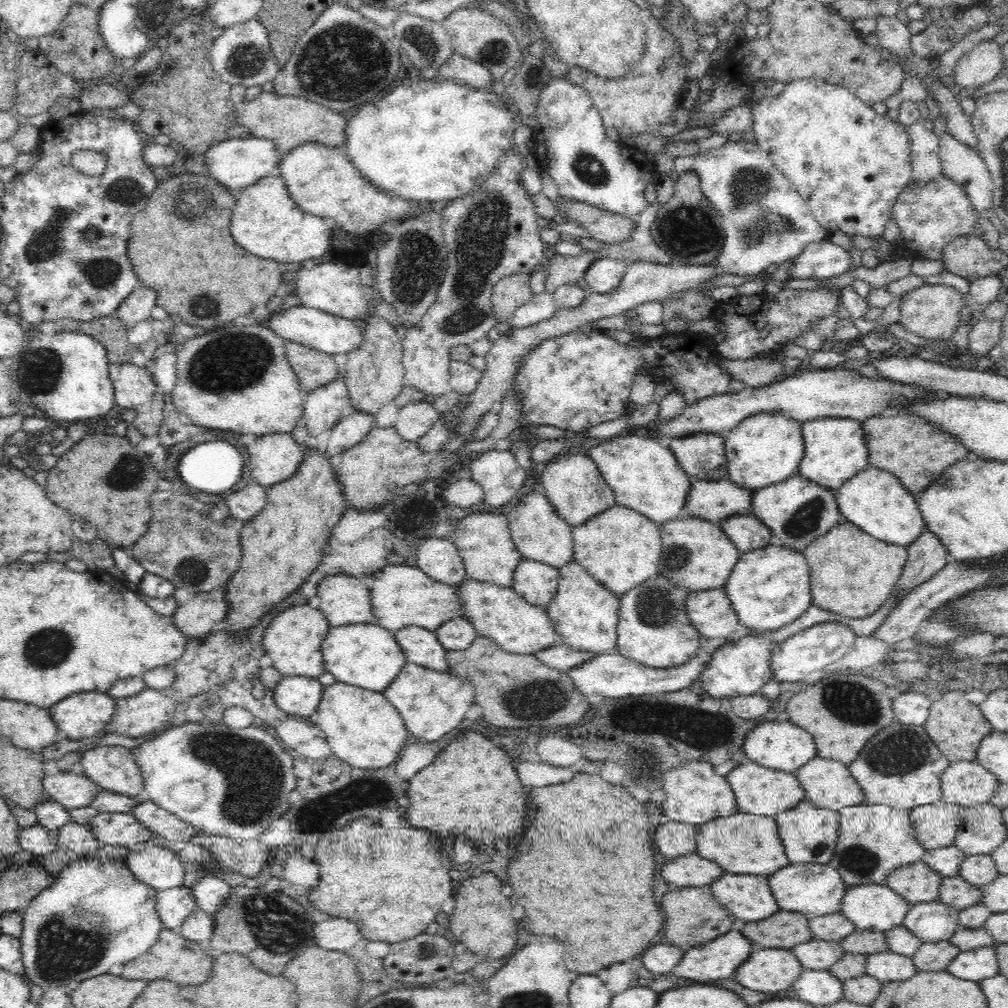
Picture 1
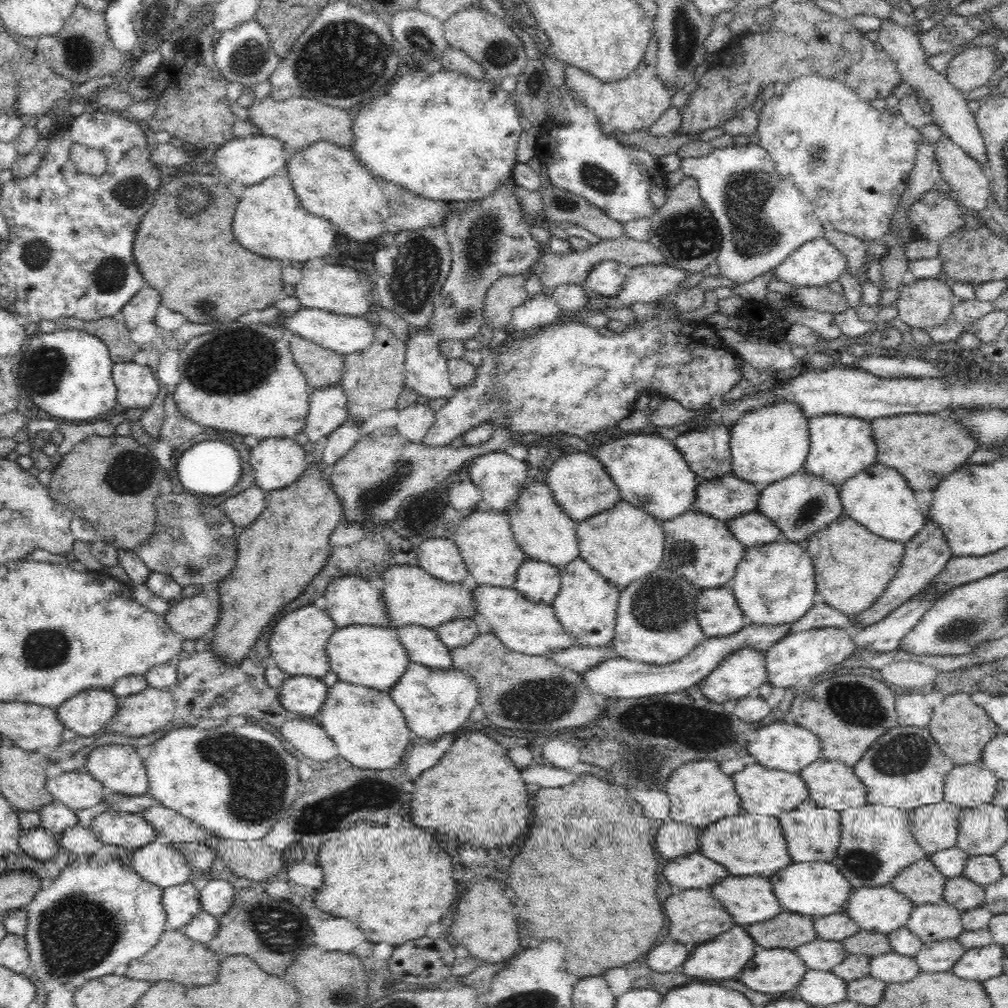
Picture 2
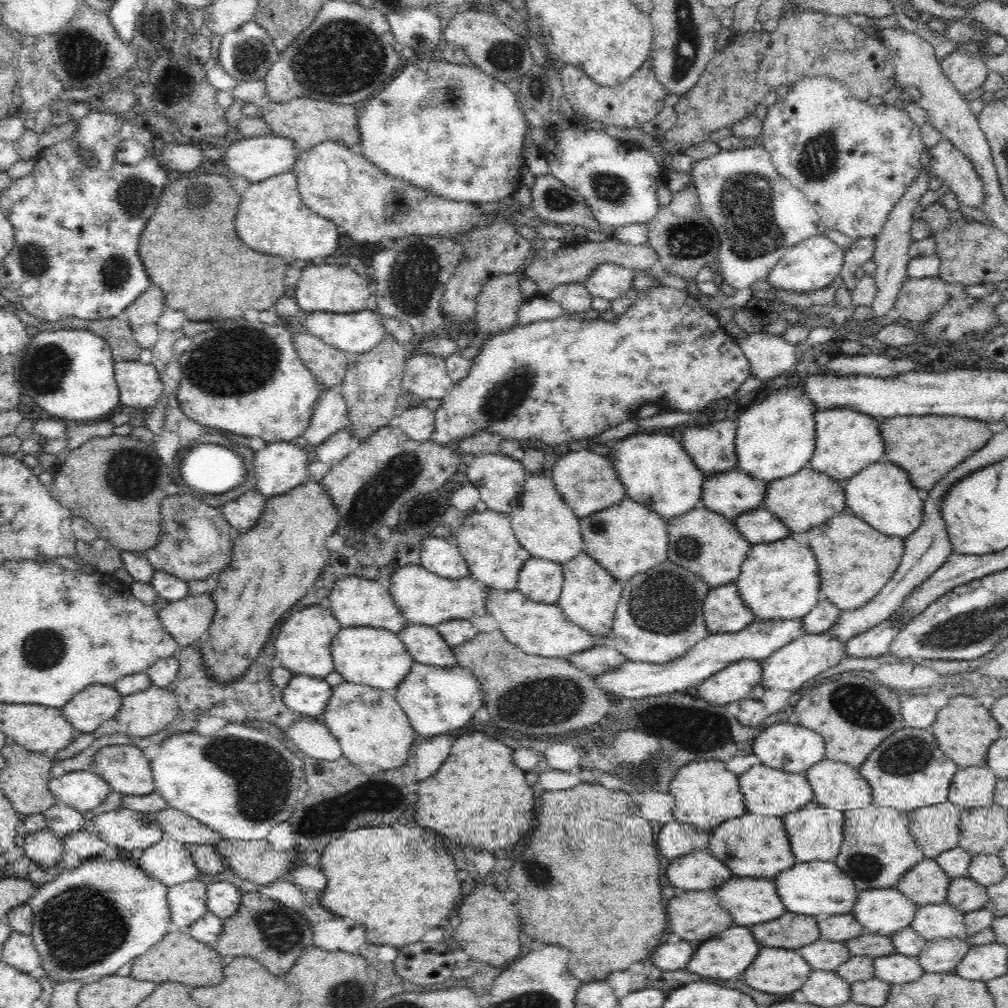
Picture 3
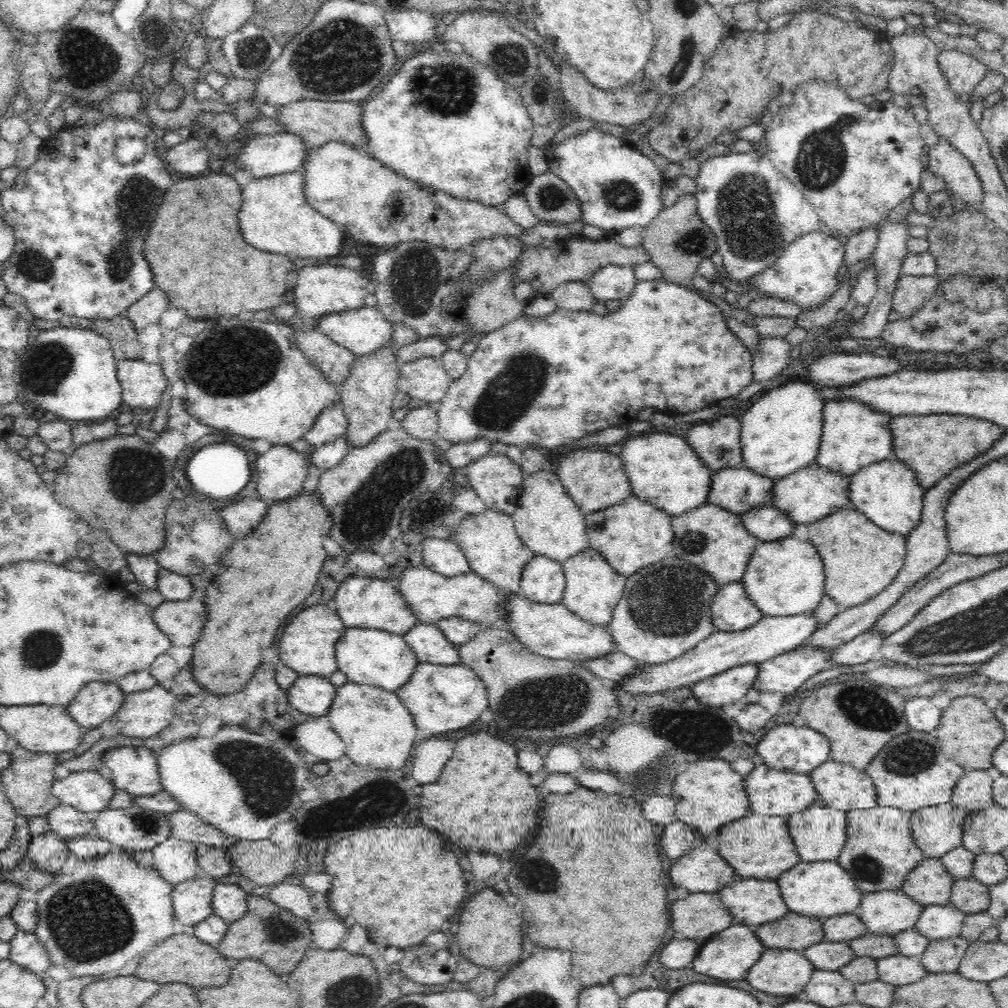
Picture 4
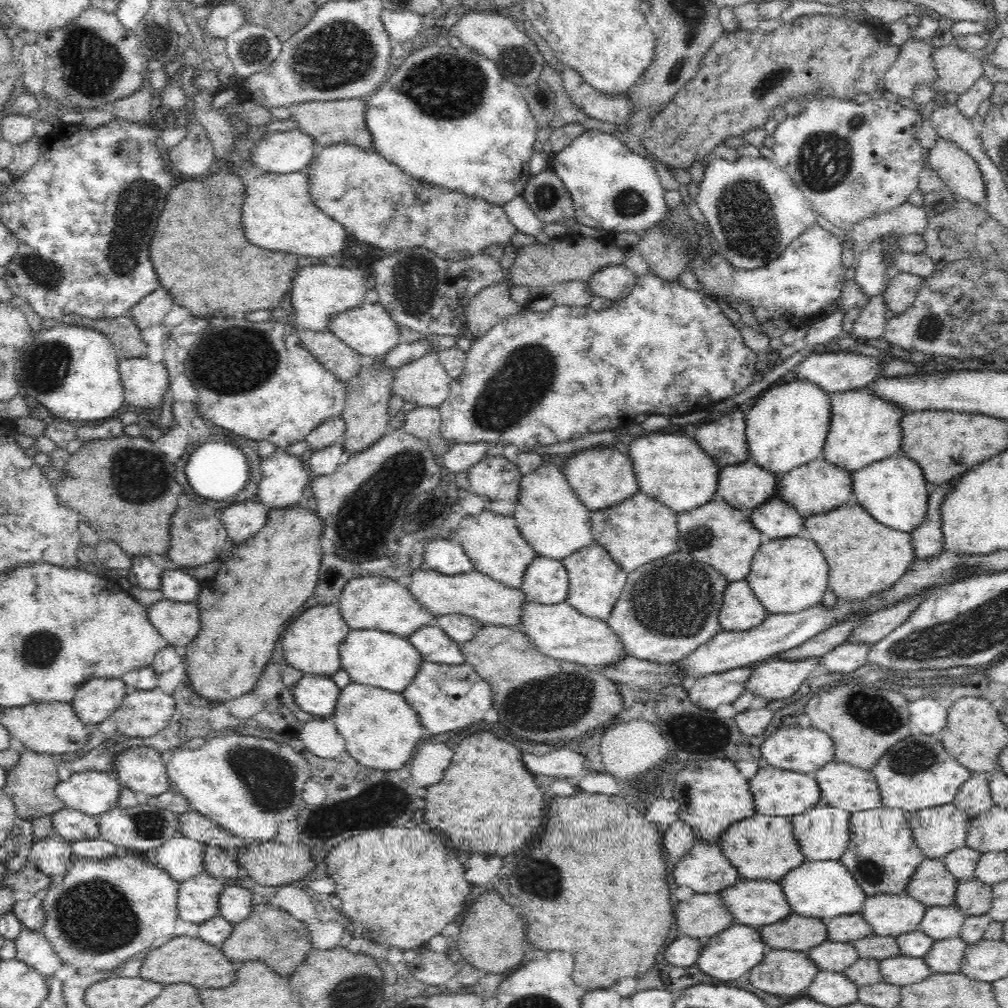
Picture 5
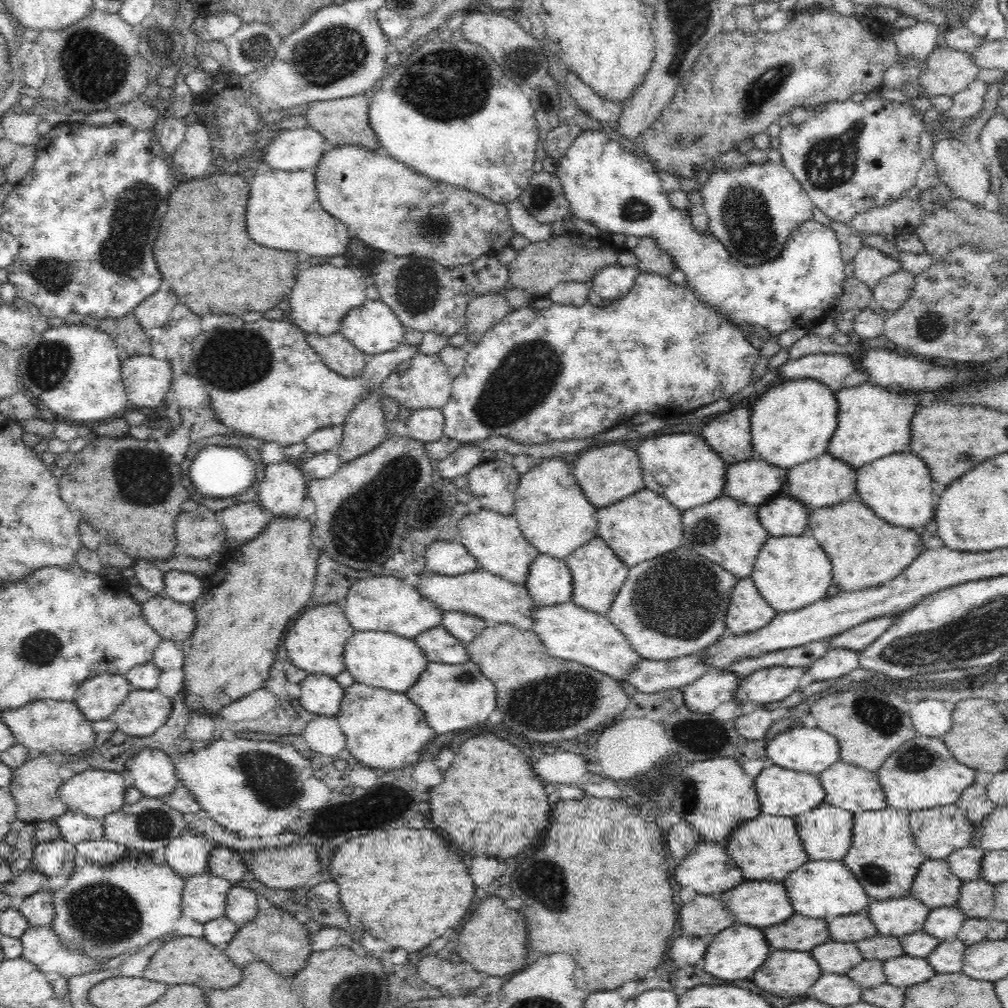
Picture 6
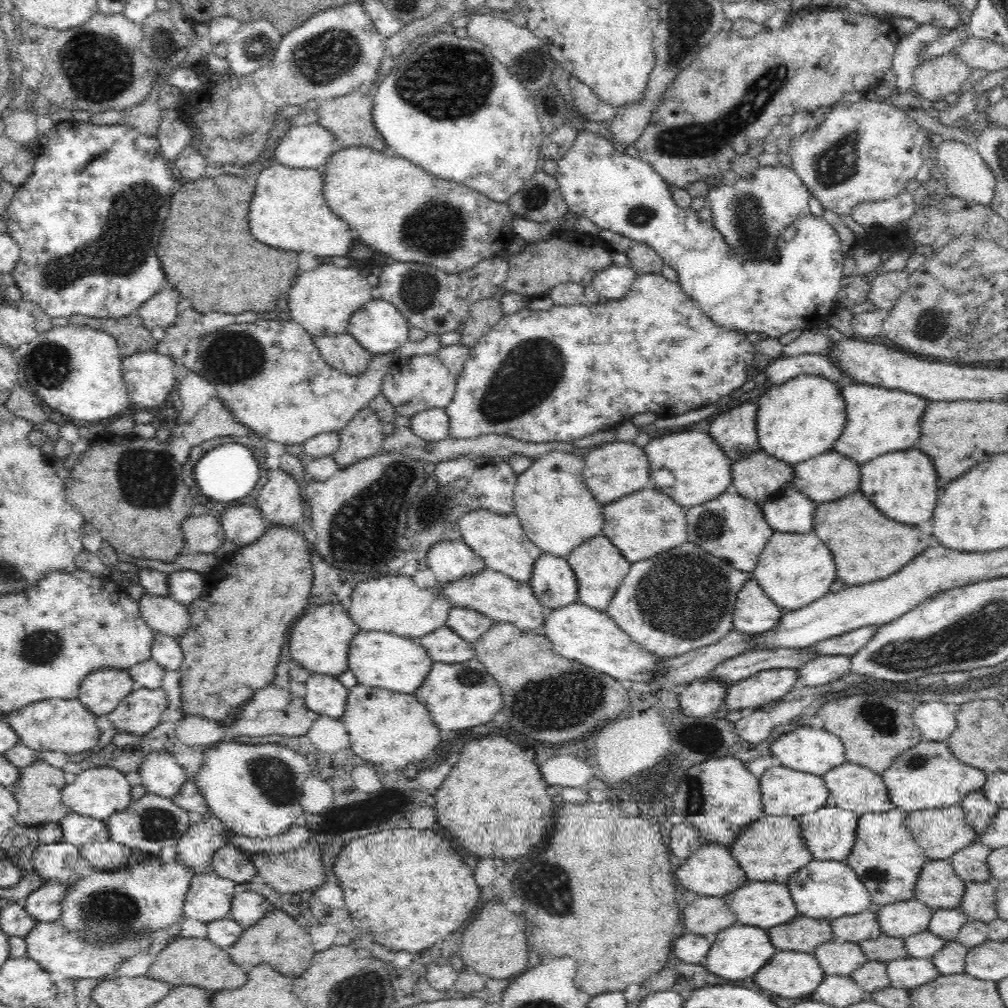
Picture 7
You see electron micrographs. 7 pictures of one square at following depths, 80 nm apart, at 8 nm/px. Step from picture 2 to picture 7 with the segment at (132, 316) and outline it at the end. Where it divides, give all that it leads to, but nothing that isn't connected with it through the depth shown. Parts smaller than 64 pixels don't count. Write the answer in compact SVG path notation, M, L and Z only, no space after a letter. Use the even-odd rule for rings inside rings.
M168 288L160 290L160 292L156 293L156 296L146 300L138 309L144 327L150 330L161 327L166 330L172 326L180 316L176 312L178 302L180 302L180 294L176 290L168 290Z

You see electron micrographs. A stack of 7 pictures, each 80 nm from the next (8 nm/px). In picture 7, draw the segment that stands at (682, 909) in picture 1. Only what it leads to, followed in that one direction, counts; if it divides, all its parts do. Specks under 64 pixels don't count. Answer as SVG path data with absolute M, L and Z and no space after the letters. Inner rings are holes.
M700 896L694 904L688 904L684 908L684 926L694 934L718 934L734 922L736 914L722 898Z

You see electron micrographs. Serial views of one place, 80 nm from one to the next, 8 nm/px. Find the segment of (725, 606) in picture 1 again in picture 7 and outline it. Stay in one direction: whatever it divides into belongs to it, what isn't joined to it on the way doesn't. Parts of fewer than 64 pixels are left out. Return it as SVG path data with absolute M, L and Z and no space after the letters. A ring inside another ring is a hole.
M748 579L736 597L733 628L746 634L763 633L773 629L783 614L756 579Z

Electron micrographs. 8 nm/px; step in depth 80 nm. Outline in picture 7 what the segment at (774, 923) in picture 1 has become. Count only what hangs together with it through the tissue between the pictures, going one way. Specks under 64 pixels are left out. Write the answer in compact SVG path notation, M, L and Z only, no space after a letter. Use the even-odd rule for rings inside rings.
M794 916L788 924L770 928L770 940L776 948L794 952L812 953L822 943L834 940L831 921L812 920L806 916Z

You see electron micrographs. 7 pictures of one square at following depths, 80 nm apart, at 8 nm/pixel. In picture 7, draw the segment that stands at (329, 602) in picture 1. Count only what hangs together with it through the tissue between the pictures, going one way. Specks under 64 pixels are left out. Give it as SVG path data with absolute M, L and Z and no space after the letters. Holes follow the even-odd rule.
M396 574L370 577L358 583L353 588L351 599L347 613L361 630L391 632L409 639L419 639L437 628L442 628L453 607L436 587L420 588L412 581L412 577Z

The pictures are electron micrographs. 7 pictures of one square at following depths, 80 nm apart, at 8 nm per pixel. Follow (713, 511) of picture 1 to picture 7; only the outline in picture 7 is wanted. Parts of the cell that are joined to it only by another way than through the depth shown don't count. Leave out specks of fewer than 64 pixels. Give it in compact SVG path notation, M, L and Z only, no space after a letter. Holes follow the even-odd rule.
M762 450L734 462L731 469L731 490L760 504L793 482L793 466L776 460Z

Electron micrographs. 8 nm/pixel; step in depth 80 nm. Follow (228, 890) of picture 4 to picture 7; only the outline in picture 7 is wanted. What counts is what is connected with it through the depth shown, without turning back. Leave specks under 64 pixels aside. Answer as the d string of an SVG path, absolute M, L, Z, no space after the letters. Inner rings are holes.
M240 888L234 895L228 919L235 920L244 929L256 926L268 910L273 910L272 903L266 906L265 898L255 891Z

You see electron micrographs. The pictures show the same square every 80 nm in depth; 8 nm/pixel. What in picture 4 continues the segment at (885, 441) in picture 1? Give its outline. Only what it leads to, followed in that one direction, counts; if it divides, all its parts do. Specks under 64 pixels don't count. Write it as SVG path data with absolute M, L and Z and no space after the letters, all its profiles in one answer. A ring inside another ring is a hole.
M950 414L895 416L890 419L889 430L892 433L892 458L904 461L915 472L924 490L948 476L956 466L966 464L985 453L1006 432L1004 427L989 420Z

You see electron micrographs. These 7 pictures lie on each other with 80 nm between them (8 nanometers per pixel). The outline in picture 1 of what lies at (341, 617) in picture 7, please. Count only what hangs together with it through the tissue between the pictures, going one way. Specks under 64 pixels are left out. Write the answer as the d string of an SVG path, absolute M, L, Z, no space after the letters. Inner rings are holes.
M308 604L294 605L294 608L280 612L280 616L273 618L263 634L265 652L274 662L272 667L283 677L308 676L318 679L326 672L321 648L331 627L324 614Z

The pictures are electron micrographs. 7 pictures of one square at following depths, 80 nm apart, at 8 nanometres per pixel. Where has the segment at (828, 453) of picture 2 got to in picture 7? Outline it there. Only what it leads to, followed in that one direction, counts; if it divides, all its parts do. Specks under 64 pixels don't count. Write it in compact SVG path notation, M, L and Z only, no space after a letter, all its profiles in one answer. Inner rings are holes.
M846 382L842 385L841 391L846 403L847 421L839 439L833 444L835 452L854 460L858 465L862 465L883 454L910 449L920 438L920 421L924 409L930 402L925 397L902 392L898 389L892 390L858 382Z

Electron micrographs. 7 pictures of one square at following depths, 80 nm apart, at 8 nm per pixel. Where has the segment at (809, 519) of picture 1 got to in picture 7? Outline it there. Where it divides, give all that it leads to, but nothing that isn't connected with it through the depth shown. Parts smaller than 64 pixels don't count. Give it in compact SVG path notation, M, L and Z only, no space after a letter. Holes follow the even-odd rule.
M832 450L794 465L792 486L798 488L816 504L822 504L840 500L840 498L858 491L860 479L860 465Z

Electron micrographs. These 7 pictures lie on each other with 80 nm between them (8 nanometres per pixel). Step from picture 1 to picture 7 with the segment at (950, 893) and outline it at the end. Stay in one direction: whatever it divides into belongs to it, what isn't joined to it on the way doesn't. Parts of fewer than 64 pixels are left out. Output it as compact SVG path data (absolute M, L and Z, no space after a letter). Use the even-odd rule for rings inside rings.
M993 881L966 882L960 909L972 921L989 923L997 917L996 889Z

